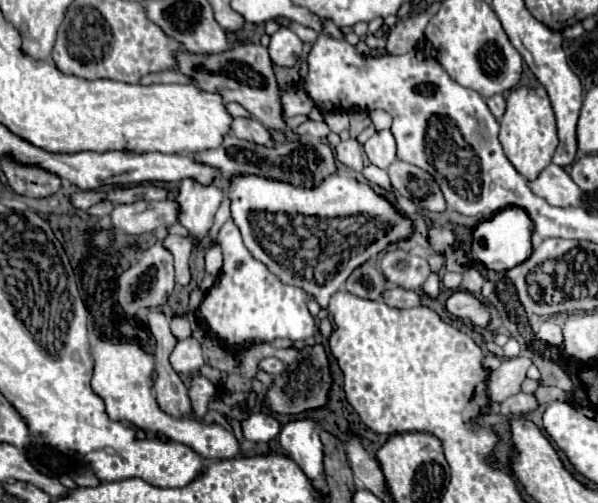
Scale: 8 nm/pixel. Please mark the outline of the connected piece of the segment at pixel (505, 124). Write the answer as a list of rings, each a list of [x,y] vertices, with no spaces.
[[[515,87],[507,95],[507,109],[499,119],[499,143],[511,161],[511,165],[527,179],[533,181],[551,163],[557,149],[557,125],[549,103],[549,96],[543,87]]]

